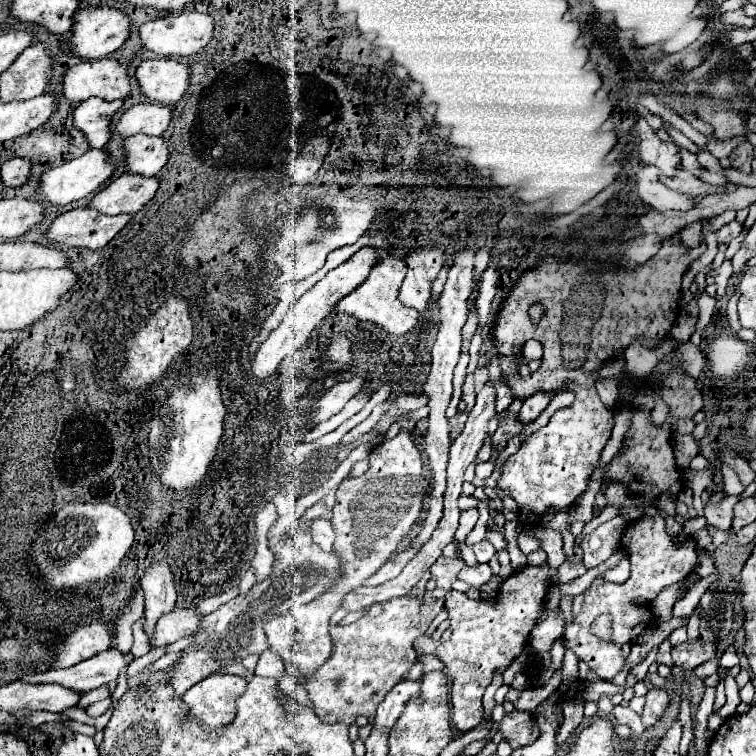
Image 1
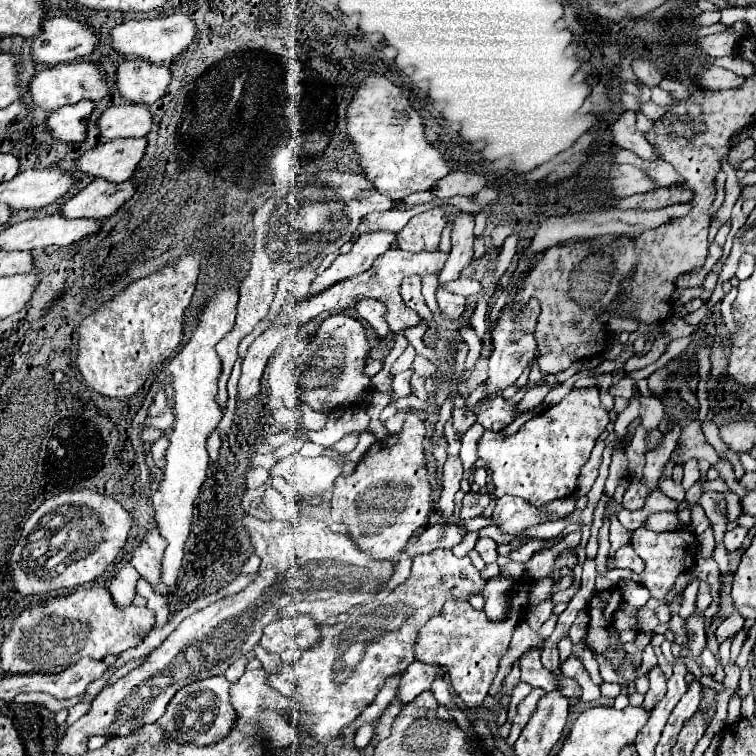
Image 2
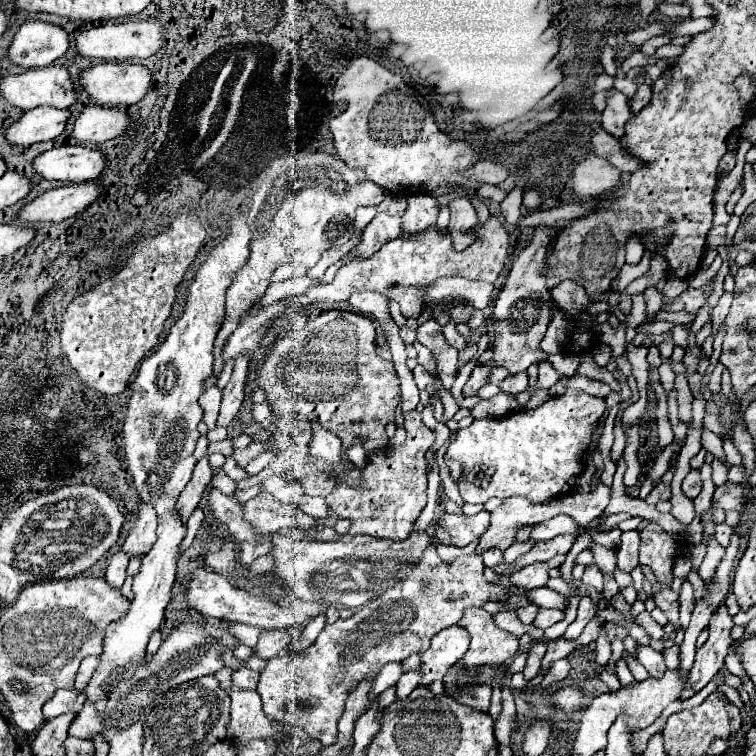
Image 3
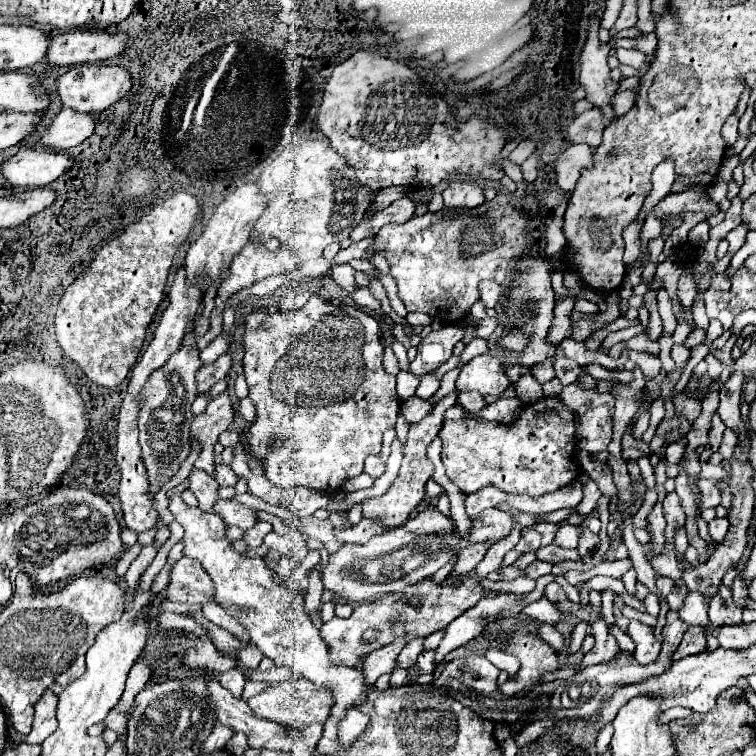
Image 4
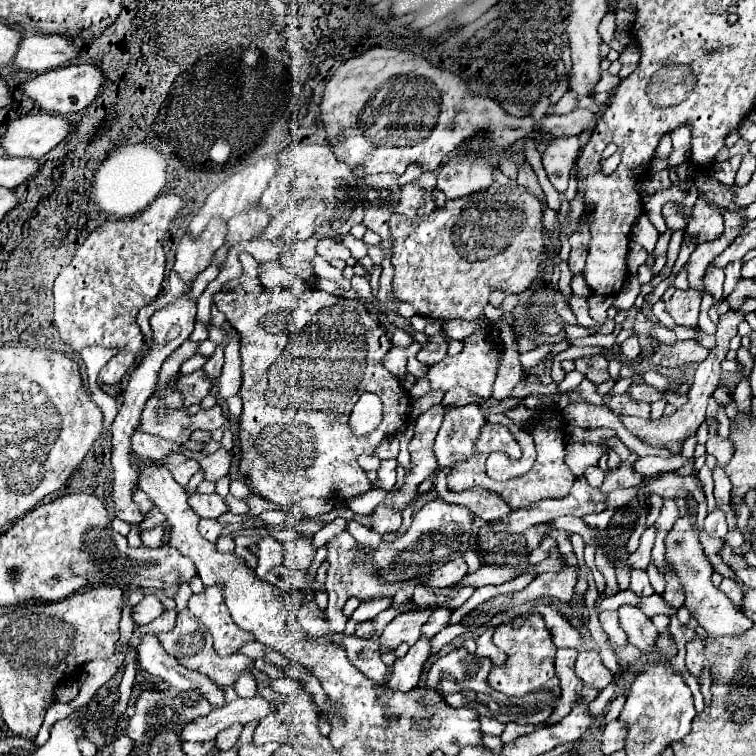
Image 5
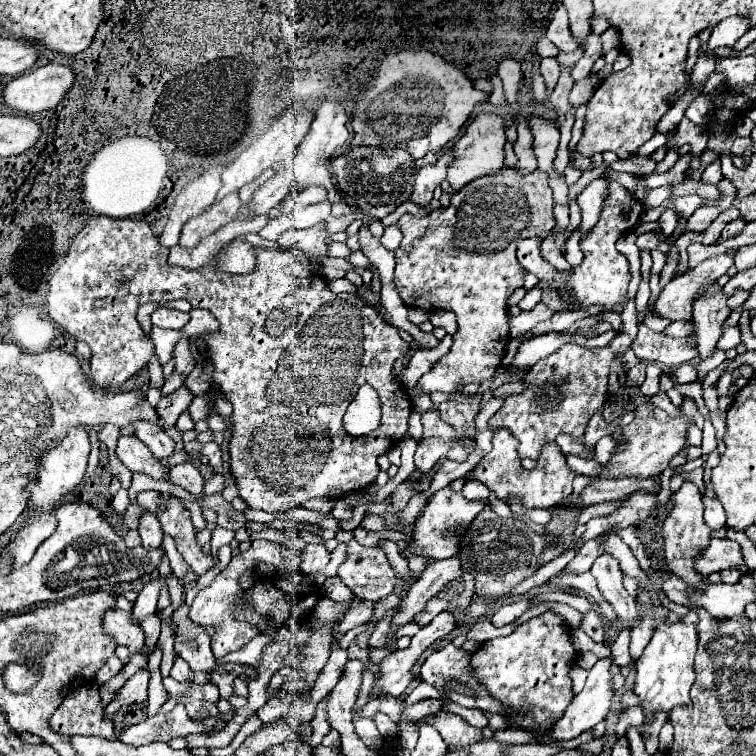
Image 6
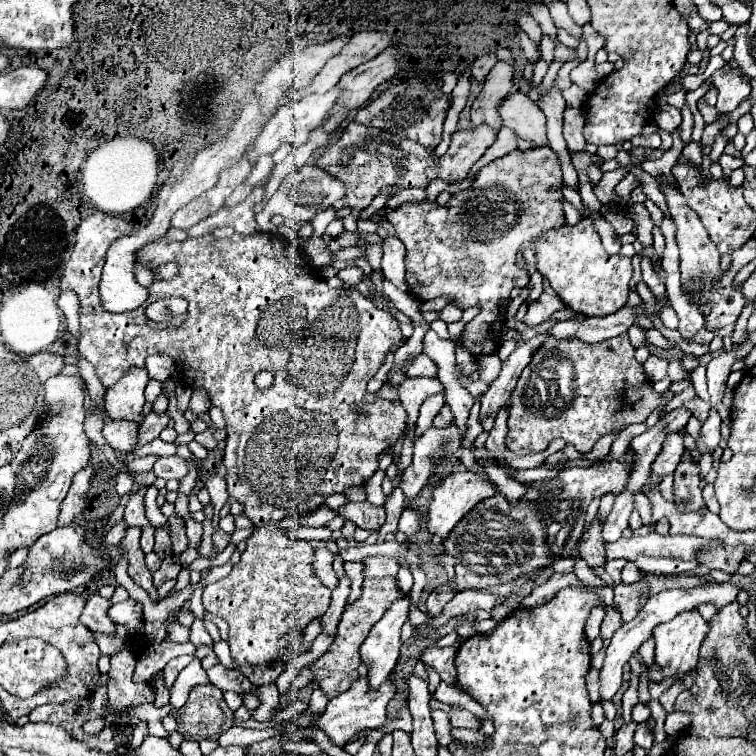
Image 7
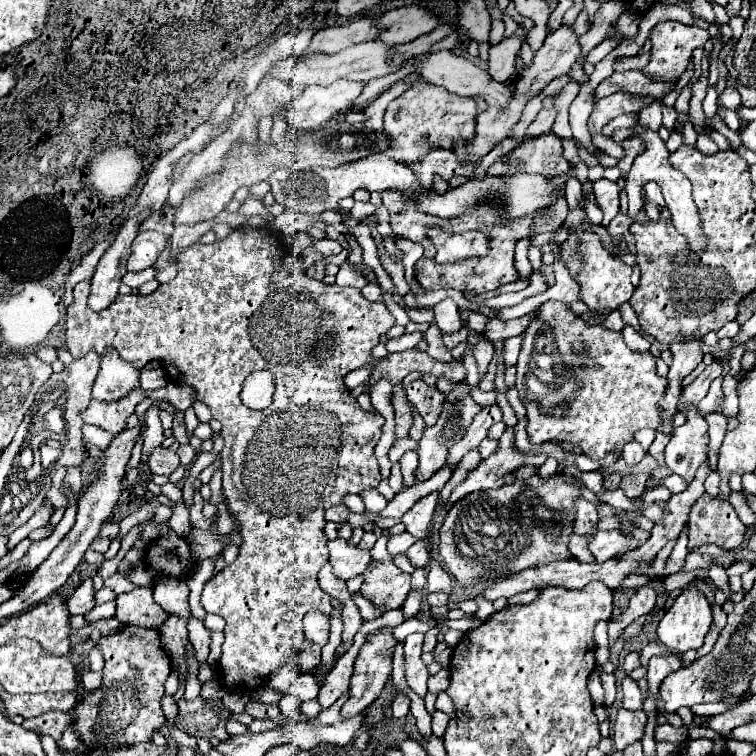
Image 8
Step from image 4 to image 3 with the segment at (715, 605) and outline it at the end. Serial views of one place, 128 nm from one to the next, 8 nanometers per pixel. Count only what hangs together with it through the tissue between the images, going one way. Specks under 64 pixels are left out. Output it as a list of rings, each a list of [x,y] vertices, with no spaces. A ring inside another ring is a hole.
[[[726,606],[718,608],[712,614],[712,620],[708,626],[710,638],[696,652],[694,666],[690,670],[688,684],[684,686],[684,696],[680,696],[680,700],[688,700],[696,692],[700,692],[718,674],[718,670],[724,666],[724,658],[726,658],[730,644],[732,644],[732,640],[730,640],[730,628],[732,626],[734,626],[734,622],[728,616]]]

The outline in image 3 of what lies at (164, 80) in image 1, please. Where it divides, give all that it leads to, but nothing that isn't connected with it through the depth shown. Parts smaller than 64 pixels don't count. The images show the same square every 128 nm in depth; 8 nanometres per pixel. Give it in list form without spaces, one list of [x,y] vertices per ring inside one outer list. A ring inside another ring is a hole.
[[[108,62],[84,70],[80,86],[90,96],[90,104],[132,106],[148,94],[152,72],[140,64]]]

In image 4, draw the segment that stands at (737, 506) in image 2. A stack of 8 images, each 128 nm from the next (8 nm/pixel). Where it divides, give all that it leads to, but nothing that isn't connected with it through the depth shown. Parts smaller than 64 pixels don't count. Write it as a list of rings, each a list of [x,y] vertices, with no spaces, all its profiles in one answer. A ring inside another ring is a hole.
[[[714,414],[712,416],[712,428],[710,428],[710,436],[708,436],[708,442],[710,442],[710,448],[712,452],[718,452],[720,448],[720,442],[722,442],[722,434],[724,434],[726,426],[722,424],[722,420]]]

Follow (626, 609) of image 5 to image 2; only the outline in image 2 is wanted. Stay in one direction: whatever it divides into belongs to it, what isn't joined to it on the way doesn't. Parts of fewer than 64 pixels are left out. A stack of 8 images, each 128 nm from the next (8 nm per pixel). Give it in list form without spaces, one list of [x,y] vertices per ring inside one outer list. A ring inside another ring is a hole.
[[[658,666],[648,672],[648,678],[650,678],[650,690],[648,690],[646,696],[644,696],[644,708],[654,708],[654,706],[664,698],[666,678],[664,678],[664,674],[660,672]]]

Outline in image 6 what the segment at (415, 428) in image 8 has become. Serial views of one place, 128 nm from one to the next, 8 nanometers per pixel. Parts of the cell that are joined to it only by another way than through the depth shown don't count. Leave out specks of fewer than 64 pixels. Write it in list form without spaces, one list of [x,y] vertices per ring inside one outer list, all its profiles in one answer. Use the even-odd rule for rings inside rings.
[[[502,168],[502,172],[496,176],[478,178],[472,184],[464,186],[460,192],[452,194],[450,206],[440,210],[438,220],[432,220],[430,226],[426,226],[424,218],[416,218],[412,214],[404,214],[398,220],[396,226],[402,230],[404,238],[400,242],[400,248],[396,250],[394,286],[402,302],[426,312],[450,310],[458,318],[458,332],[453,336],[450,351],[430,368],[430,372],[420,378],[418,388],[422,388],[426,394],[454,394],[458,392],[458,386],[466,386],[470,382],[482,384],[484,380],[494,376],[510,340],[506,300],[516,288],[522,288],[524,284],[524,268],[516,260],[516,246],[520,240],[534,236],[544,240],[554,224],[552,190],[548,184],[548,176],[540,170],[524,176],[514,168]]]

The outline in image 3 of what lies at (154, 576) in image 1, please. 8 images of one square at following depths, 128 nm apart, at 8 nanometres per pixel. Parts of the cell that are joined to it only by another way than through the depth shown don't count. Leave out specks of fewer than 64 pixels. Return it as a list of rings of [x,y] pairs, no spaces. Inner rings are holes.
[[[140,504],[138,510],[138,520],[134,524],[134,528],[130,530],[122,550],[132,558],[132,556],[146,556],[148,548],[152,548],[152,544],[156,542],[156,510],[150,504]]]

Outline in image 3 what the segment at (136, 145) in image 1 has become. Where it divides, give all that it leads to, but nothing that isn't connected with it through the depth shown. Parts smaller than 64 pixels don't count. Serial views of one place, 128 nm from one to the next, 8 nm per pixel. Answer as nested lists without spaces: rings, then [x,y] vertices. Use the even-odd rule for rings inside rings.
[[[56,146],[34,160],[34,172],[46,180],[88,182],[102,178],[106,168],[106,154],[98,148],[86,146]]]

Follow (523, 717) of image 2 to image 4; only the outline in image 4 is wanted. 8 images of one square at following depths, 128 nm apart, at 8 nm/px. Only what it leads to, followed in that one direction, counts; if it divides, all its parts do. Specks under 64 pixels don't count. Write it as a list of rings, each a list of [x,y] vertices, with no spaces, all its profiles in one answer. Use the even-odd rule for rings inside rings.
[[[584,621],[580,622],[580,624],[576,626],[571,636],[568,654],[574,654],[580,650],[583,640],[586,636],[587,627],[588,625]]]

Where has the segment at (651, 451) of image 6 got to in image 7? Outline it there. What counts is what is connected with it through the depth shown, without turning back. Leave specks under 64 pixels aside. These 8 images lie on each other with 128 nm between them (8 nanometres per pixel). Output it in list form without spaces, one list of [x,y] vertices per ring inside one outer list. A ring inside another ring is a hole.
[[[630,448],[618,460],[590,468],[562,470],[558,478],[564,480],[564,490],[558,496],[528,488],[518,506],[510,506],[500,492],[482,500],[444,542],[446,554],[456,558],[456,586],[460,590],[484,590],[532,574],[560,558],[570,558],[576,540],[582,536],[588,504],[608,492],[624,492],[632,464],[636,462],[636,454],[630,460],[626,458],[628,452]],[[504,528],[506,532],[502,532]]]

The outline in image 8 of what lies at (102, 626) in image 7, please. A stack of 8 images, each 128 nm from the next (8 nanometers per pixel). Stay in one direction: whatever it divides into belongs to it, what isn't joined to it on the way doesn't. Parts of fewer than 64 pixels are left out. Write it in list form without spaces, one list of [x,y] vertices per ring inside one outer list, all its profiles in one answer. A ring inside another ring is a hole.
[[[84,580],[82,586],[78,586],[74,590],[74,594],[68,598],[68,608],[70,608],[70,614],[76,616],[86,616],[92,608],[94,608],[94,586],[92,586],[92,580]]]

